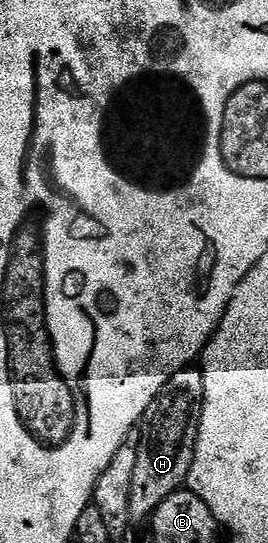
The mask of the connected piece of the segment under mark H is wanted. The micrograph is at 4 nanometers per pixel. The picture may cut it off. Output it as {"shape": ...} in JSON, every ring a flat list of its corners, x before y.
{"shape":[[191,366,177,372,143,414,140,425,142,436,137,437,136,470,132,473,131,521,149,521,160,502,164,502,164,498,168,498,186,484,192,470,203,402,204,378,197,367]]}

